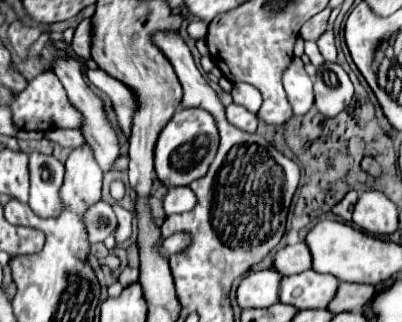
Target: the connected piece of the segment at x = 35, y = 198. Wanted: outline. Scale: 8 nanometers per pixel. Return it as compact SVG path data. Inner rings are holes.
M31 153L29 173L31 173L29 207L41 217L49 217L61 211L61 201L57 197L57 191L65 175L65 165L55 157L43 153Z

